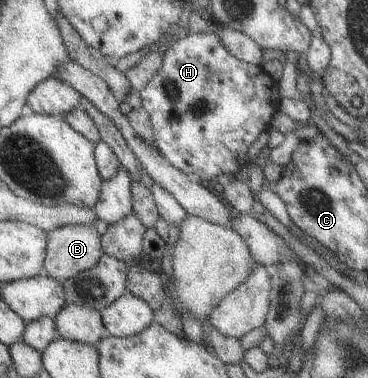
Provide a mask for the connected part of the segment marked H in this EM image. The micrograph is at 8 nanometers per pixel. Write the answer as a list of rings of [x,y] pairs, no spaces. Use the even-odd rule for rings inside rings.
[[[213,29],[200,34],[181,34],[180,38],[175,40],[174,43],[163,54],[162,63],[159,70],[155,73],[155,76],[149,81],[149,84],[140,90],[142,107],[146,110],[150,116],[150,123],[152,126],[152,135],[154,138],[154,146],[156,150],[170,162],[175,168],[181,170],[185,174],[197,174],[200,176],[201,181],[209,181],[214,183],[214,179],[219,174],[237,174],[241,170],[241,167],[246,164],[248,160],[247,150],[249,146],[259,138],[259,134],[263,131],[267,131],[270,128],[270,124],[273,115],[279,111],[281,97],[278,91],[278,81],[273,79],[267,71],[263,69],[263,66],[254,65],[248,62],[243,62],[238,58],[235,58],[217,38],[217,35],[213,32]]]

